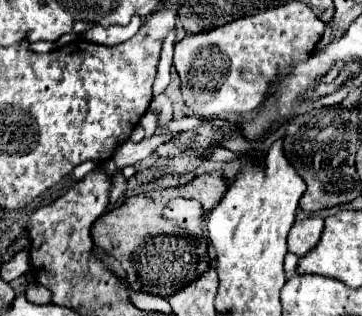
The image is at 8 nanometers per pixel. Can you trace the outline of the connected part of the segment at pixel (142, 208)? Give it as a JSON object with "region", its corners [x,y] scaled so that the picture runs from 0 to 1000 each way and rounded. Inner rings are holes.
{"region":[[[591,541],[586,554],[552,554],[514,585],[387,611],[376,623],[359,623],[326,661],[287,674],[254,718],[254,756],[271,782],[298,794],[337,832],[337,851],[354,864],[354,915],[470,940],[475,927],[486,927],[486,915],[525,902],[530,889],[541,889],[541,877],[558,877],[580,851],[586,820],[575,807],[569,763],[525,756],[508,725],[475,712],[475,699],[448,687],[453,655],[470,630],[508,623],[552,636],[552,649],[564,649],[564,674],[575,674],[619,623],[624,598],[630,579],[619,547]]]}

